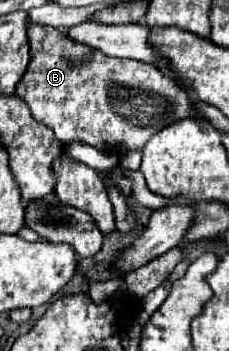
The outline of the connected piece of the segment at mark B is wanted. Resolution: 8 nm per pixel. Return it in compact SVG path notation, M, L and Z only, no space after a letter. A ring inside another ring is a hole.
M32 22L28 38L30 66L18 82L16 96L26 100L32 116L50 126L62 144L82 140L104 154L122 158L132 150L142 150L166 126L184 118L198 118L188 92L174 78L146 62L106 56L100 50L72 42L54 28Z

